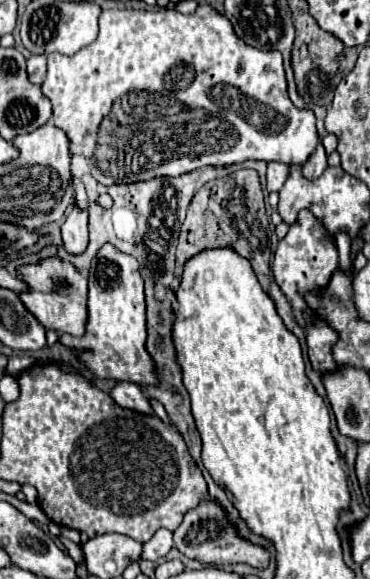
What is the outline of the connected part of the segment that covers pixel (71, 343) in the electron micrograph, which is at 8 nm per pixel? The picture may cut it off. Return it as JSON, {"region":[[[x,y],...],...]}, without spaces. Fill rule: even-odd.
{"region":[[[111,243],[103,245],[91,261],[89,269],[89,321],[85,337],[69,337],[61,335],[59,341],[65,347],[73,347],[81,351],[81,361],[97,375],[109,377],[115,381],[133,381],[141,385],[153,385],[157,375],[153,373],[153,361],[149,353],[145,353],[145,295],[143,295],[143,281],[139,275],[139,265],[133,255],[121,253]]]}

